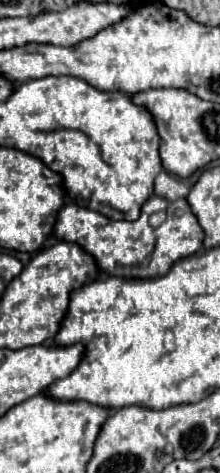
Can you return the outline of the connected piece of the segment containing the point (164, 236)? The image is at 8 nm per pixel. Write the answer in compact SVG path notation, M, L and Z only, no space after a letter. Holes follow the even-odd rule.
M152 195L144 207L142 215L136 221L112 221L96 211L80 207L76 203L66 203L62 215L58 215L58 227L54 229L56 237L62 241L78 243L86 253L98 259L98 267L110 275L166 275L170 267L184 257L198 253L204 247L204 231L192 213L186 199L168 201L164 197ZM156 211L166 211L166 221L160 227L152 227L148 217Z

